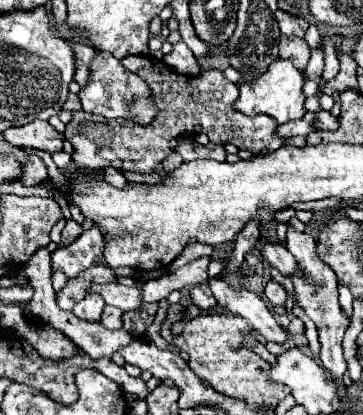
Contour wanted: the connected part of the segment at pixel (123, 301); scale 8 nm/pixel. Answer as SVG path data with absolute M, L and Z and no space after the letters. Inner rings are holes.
M137 280L135 286L123 286L123 284L117 284L117 282L93 284L93 286L89 288L89 292L101 294L107 304L113 304L113 306L121 308L123 312L139 310L139 304L143 304L143 298L141 298L143 280Z

